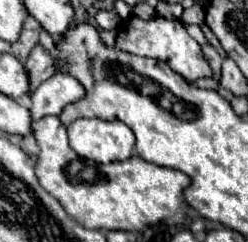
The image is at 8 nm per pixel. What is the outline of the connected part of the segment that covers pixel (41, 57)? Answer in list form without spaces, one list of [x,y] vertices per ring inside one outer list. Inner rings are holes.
[[[37,45],[29,53],[25,69],[29,71],[29,91],[35,91],[45,79],[49,79],[55,73],[55,59]]]

